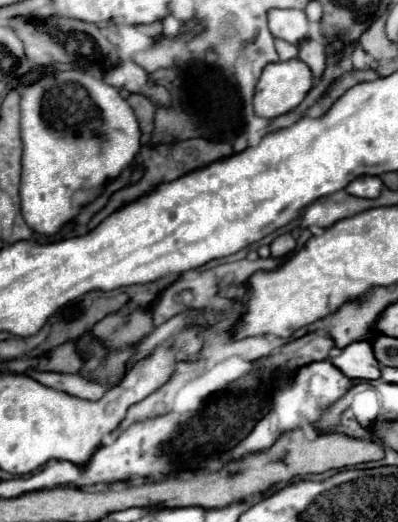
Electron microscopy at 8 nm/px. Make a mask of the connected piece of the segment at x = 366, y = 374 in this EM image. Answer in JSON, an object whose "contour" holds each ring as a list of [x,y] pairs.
{"contour":[[[355,341],[347,345],[347,349],[341,349],[337,357],[331,357],[331,363],[351,379],[371,381],[381,377],[381,365],[375,359],[373,345],[367,345],[367,341]]]}

